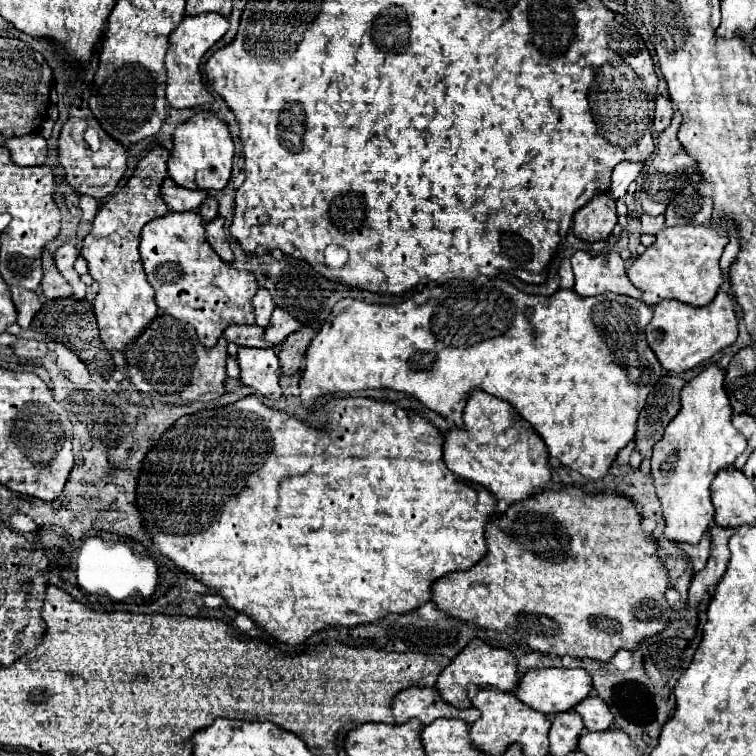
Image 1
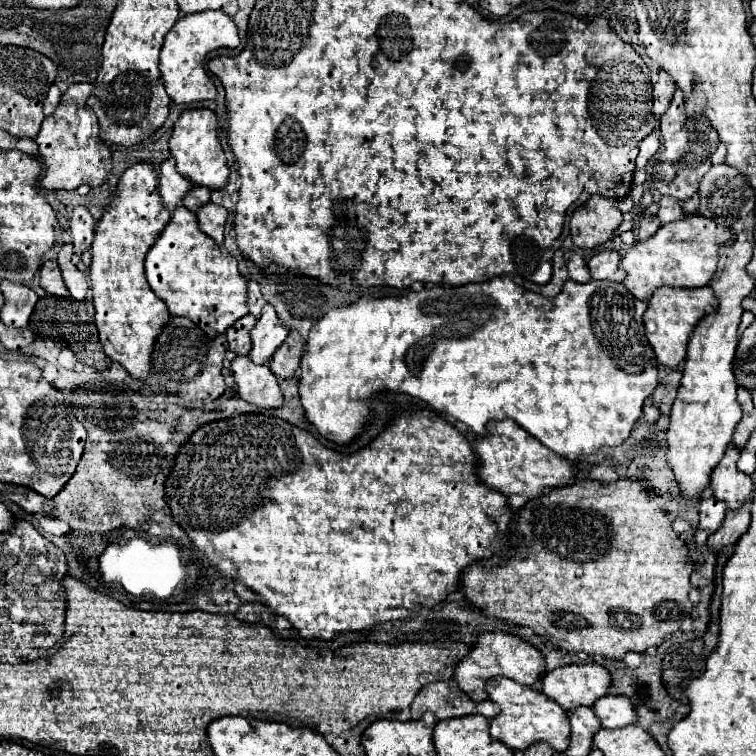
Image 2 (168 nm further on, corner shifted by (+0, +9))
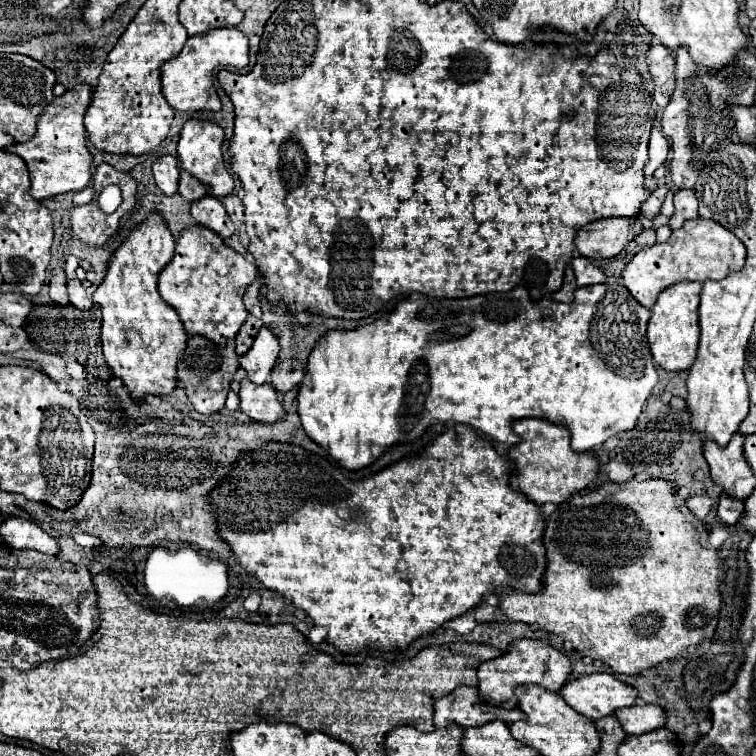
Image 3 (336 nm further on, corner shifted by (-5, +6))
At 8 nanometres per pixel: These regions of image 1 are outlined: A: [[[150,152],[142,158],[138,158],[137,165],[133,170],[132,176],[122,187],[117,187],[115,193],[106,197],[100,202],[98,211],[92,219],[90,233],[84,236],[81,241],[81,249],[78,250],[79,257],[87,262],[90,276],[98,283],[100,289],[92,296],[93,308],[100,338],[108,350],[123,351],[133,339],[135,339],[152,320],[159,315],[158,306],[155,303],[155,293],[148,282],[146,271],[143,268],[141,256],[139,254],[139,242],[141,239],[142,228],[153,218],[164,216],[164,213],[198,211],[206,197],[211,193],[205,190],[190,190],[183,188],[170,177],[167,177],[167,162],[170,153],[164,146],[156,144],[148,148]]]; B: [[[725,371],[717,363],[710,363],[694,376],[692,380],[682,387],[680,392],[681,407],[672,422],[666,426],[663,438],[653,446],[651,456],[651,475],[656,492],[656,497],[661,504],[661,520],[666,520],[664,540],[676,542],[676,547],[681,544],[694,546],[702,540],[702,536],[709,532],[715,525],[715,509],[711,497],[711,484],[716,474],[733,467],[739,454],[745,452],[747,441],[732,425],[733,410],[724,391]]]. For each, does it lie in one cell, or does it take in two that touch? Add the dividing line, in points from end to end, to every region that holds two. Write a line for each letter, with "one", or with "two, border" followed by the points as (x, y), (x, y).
A: two, border (167, 177), (161, 183), (160, 193), (169, 210)
B: one

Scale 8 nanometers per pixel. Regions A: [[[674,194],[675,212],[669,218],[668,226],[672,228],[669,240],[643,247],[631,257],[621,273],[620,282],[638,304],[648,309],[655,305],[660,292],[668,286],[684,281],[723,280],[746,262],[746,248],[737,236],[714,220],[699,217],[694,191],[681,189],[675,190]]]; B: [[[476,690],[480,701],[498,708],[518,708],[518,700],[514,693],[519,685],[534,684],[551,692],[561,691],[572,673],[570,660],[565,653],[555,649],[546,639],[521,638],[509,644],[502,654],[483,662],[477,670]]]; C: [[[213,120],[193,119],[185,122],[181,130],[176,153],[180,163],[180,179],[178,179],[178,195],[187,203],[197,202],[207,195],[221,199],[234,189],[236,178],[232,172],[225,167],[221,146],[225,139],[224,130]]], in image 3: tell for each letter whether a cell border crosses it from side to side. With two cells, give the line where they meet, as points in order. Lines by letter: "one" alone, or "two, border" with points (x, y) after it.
A: two, border (698, 217), (687, 219), (679, 227), (672, 230)
B: one
C: two, border (180, 169), (183, 168), (190, 173), (204, 187), (208, 194)

